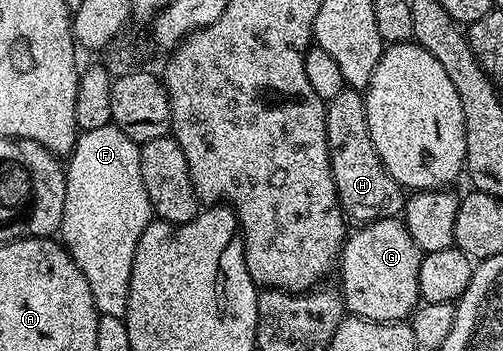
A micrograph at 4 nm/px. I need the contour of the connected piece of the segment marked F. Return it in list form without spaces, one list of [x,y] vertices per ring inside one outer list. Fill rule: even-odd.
[[[112,122],[108,126],[100,126],[100,130],[88,130],[79,135],[74,142],[74,151],[69,153],[65,170],[66,193],[60,229],[61,243],[76,262],[80,274],[84,274],[99,313],[103,316],[125,317],[132,258],[136,254],[140,236],[152,219],[148,190],[144,190],[144,174],[140,174],[140,146]]]

